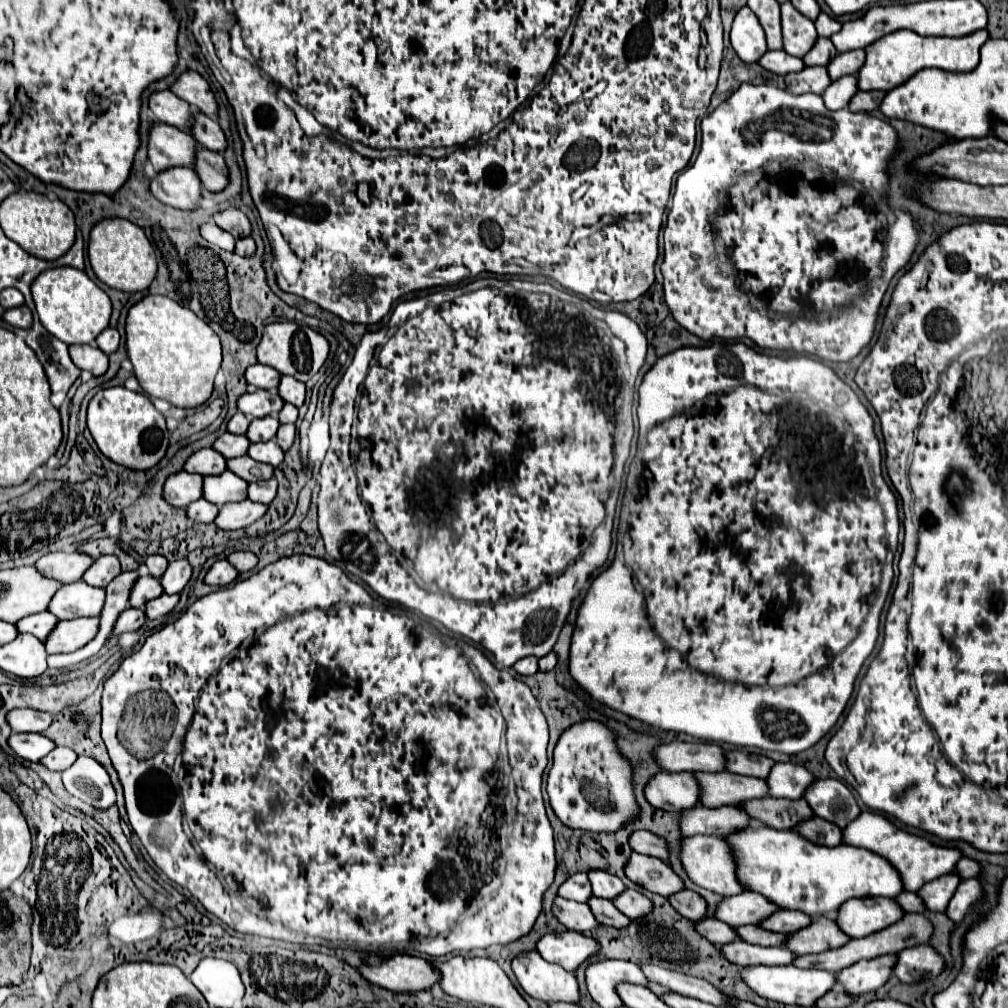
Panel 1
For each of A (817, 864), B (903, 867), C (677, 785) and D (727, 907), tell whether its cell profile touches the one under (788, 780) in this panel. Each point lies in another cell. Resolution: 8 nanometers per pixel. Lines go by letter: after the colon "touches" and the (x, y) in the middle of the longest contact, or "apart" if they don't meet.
A: apart
B: apart
C: apart
D: apart

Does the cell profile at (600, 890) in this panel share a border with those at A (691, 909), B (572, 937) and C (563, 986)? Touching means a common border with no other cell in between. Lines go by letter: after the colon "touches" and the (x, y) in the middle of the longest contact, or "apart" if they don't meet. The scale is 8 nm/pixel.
A: apart
B: apart
C: apart

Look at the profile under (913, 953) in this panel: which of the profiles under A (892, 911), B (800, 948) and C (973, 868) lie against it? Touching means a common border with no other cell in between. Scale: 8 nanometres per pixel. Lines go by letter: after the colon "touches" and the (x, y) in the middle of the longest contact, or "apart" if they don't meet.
A: apart
B: apart
C: apart

